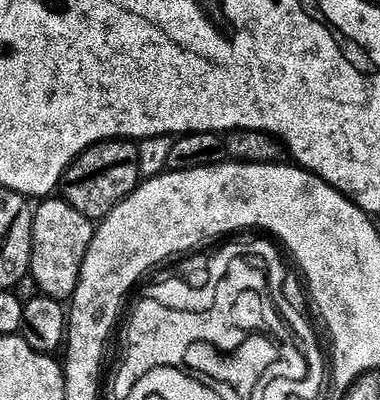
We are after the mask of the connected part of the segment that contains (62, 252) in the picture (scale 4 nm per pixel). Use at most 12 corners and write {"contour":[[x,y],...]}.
{"contour":[[63,198],[37,203],[31,283],[71,301],[96,228]]}

